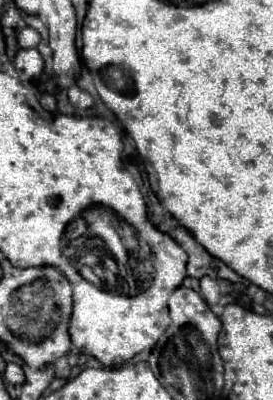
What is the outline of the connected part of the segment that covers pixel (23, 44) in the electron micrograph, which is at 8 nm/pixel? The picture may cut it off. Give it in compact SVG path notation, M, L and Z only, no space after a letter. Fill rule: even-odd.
M23 27L21 33L19 33L19 37L17 37L17 41L19 41L20 48L36 48L41 42L41 36L33 27Z

